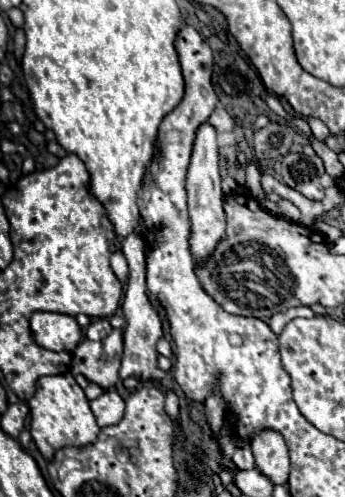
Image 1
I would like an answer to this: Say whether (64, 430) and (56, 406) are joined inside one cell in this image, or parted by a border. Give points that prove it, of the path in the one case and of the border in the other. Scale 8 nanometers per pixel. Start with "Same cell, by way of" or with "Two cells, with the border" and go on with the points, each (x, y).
Same cell, by way of (60, 421)

